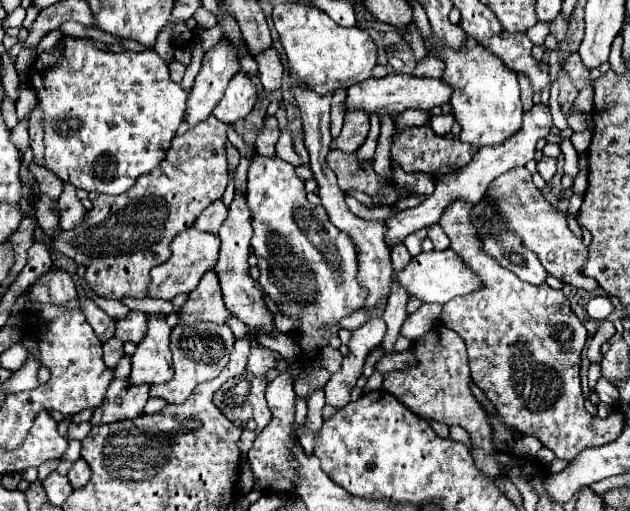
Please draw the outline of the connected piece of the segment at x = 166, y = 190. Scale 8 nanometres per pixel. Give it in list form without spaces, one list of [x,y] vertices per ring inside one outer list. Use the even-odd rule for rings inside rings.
[[[214,116],[190,128],[182,136],[174,136],[166,158],[154,172],[140,180],[120,196],[100,194],[84,222],[72,230],[64,230],[54,248],[84,264],[90,288],[104,298],[148,298],[150,270],[170,258],[170,242],[178,232],[190,228],[204,208],[220,200],[226,186],[226,130],[228,126]]]

